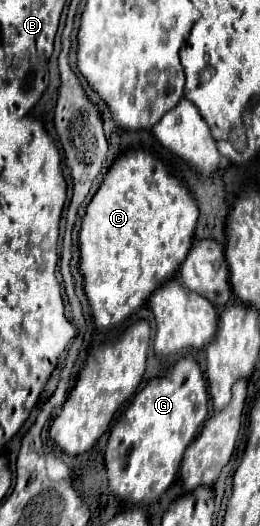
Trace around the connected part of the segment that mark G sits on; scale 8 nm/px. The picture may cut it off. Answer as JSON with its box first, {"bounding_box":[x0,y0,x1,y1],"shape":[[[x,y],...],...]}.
{"bounding_box":[104,357,208,505],"shape":[[[182,357],[174,363],[172,369],[168,369],[166,373],[160,373],[142,391],[138,391],[136,397],[126,407],[126,411],[120,413],[120,417],[114,421],[108,443],[106,443],[106,455],[104,455],[110,491],[126,503],[148,505],[156,501],[174,481],[182,455],[186,447],[192,443],[192,439],[196,437],[206,415],[208,415],[208,391],[206,391],[204,375],[192,357]]]}

